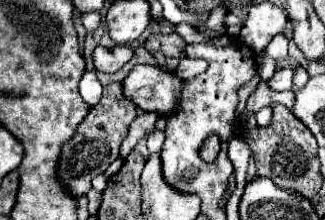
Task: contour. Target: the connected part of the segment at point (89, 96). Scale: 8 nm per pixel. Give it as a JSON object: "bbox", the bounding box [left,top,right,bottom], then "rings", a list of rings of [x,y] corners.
{"bbox":[80,72,102,106],"rings":[[[84,72],[82,80],[80,80],[80,94],[88,106],[96,106],[96,102],[100,102],[102,86],[94,72]]]}

